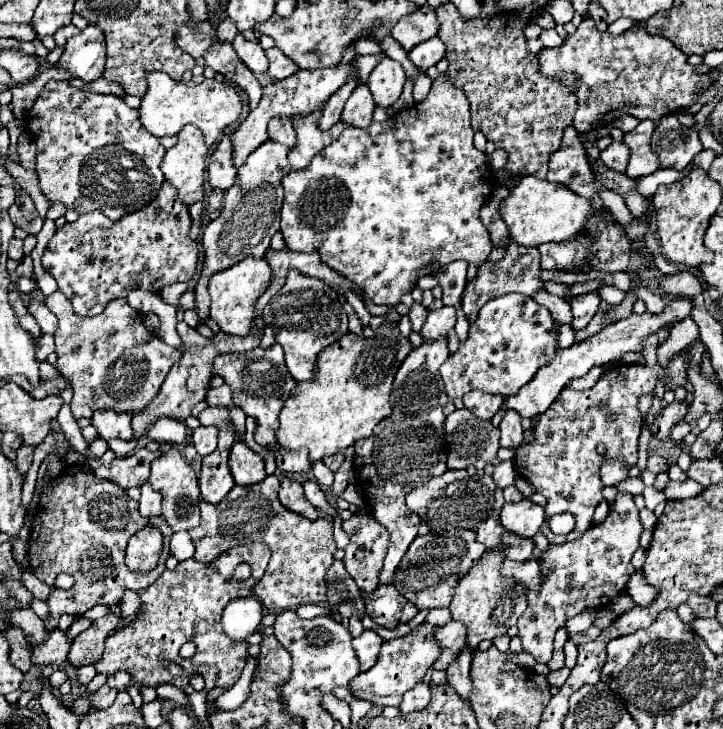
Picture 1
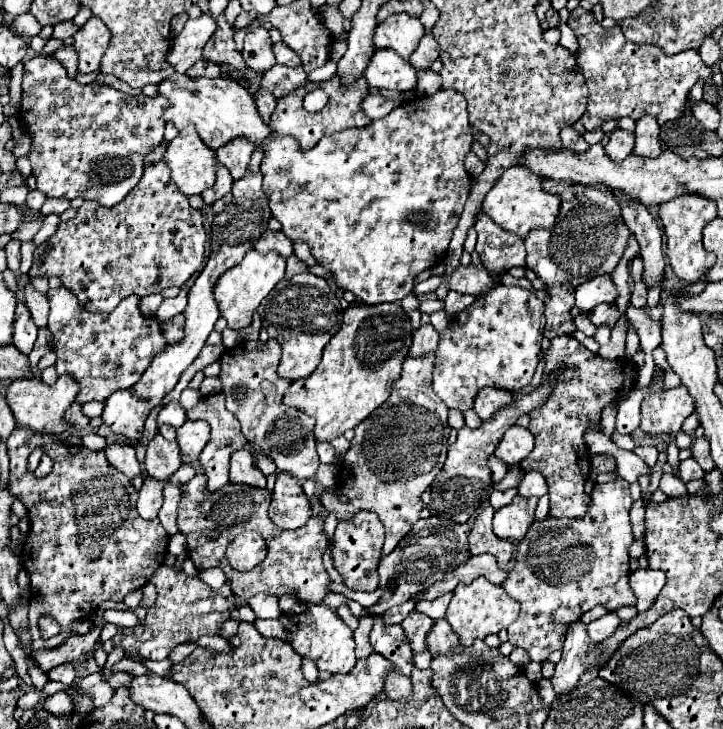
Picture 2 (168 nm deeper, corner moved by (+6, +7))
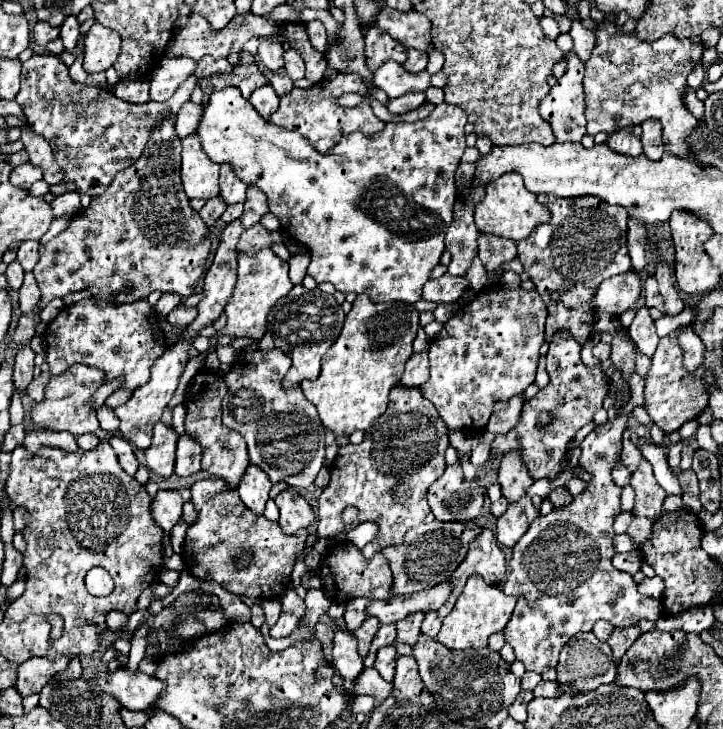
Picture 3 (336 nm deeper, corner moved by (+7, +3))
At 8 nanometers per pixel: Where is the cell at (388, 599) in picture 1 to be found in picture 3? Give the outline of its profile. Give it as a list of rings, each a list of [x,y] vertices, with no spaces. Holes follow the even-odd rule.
[[[386,646],[386,648],[380,648],[380,650],[378,650],[374,668],[380,672],[380,676],[382,676],[386,682],[392,682],[392,678],[394,678],[396,656],[398,656],[398,654],[396,654],[396,648],[394,648],[394,646]]]

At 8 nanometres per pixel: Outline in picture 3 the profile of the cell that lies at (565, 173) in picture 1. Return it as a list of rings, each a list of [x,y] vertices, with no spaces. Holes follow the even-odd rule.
[[[538,196],[552,218],[538,226],[526,240],[518,242],[518,258],[524,264],[524,272],[536,284],[536,292],[548,306],[546,342],[558,330],[568,330],[576,342],[584,344],[594,334],[596,312],[590,308],[590,296],[594,288],[610,276],[624,274],[632,268],[626,248],[626,210],[610,206],[594,196],[580,198],[550,198]]]

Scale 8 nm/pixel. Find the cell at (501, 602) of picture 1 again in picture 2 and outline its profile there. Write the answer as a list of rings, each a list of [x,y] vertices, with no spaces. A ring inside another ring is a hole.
[[[475,578],[471,584],[457,584],[453,598],[447,608],[447,622],[453,632],[459,634],[463,646],[471,646],[475,638],[485,638],[487,634],[497,634],[507,628],[519,616],[519,602],[513,600],[501,586],[491,584],[487,578]]]

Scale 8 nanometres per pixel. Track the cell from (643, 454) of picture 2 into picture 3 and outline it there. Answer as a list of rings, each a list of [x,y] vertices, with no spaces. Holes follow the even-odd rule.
[[[624,438],[624,450],[622,450],[622,462],[628,468],[628,472],[634,472],[642,460],[642,452],[636,444],[632,444],[630,438]]]

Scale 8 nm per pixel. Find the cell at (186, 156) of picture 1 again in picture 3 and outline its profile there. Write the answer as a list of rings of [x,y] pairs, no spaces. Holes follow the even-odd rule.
[[[190,134],[182,140],[182,184],[188,198],[204,198],[210,200],[218,196],[218,172],[220,166],[214,164],[206,152],[202,152],[202,144],[198,136]]]

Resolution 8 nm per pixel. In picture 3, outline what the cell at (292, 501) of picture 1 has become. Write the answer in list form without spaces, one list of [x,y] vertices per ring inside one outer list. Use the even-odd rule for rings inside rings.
[[[294,490],[280,492],[274,498],[278,510],[280,510],[280,520],[278,524],[286,534],[294,534],[300,528],[308,528],[314,522],[314,510],[312,506]]]

